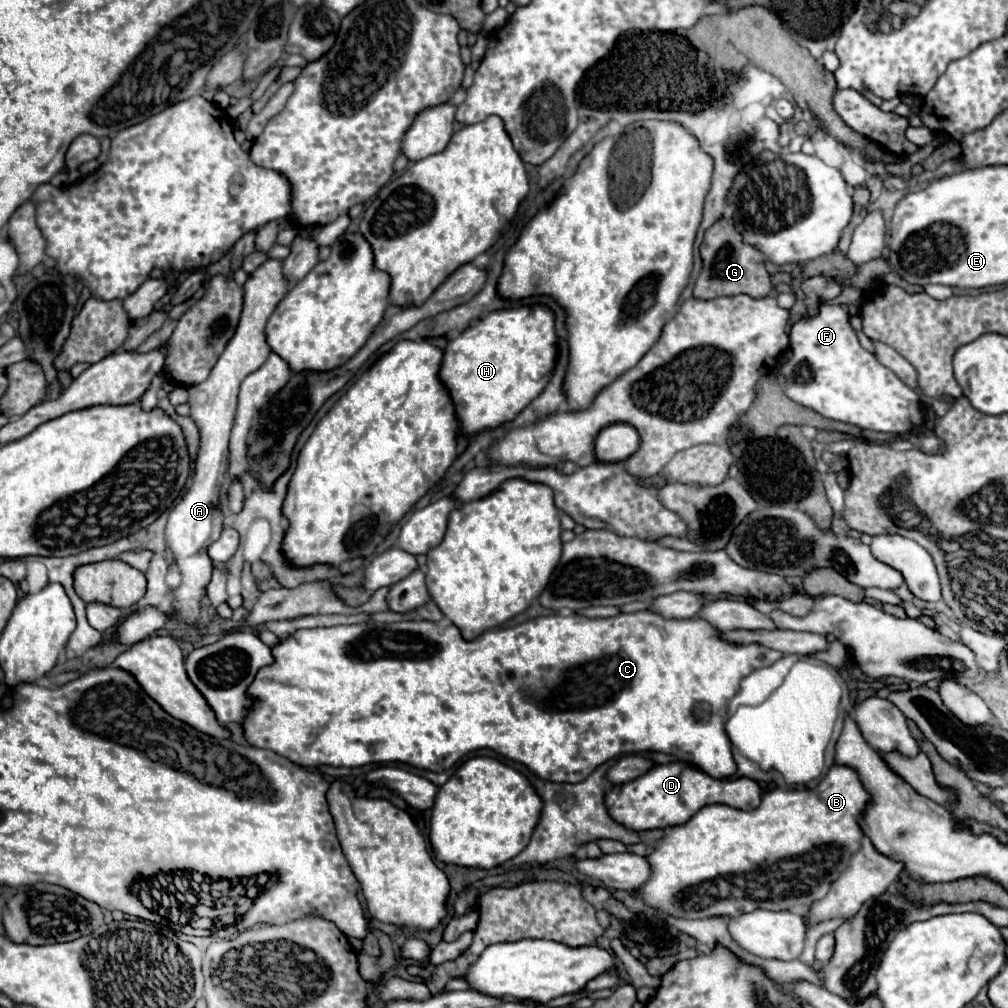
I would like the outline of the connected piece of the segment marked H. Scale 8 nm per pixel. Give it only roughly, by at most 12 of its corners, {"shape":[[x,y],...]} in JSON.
{"shape":[[494,310],[448,342],[464,436],[510,422],[556,366],[554,312]]}

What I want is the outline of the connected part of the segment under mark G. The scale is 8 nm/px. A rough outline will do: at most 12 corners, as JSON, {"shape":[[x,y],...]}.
{"shape":[[732,220],[708,228],[694,298],[774,288]]}

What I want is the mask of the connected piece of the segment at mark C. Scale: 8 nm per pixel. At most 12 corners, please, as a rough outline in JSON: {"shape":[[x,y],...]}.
{"shape":[[654,612],[298,630],[244,736],[298,766],[736,772],[780,652]]}

